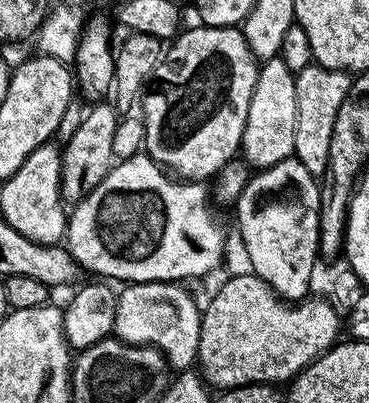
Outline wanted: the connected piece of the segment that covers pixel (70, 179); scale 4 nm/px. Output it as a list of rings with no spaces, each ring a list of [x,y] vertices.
[[[93,103],[86,117],[74,128],[74,133],[61,145],[62,165],[60,166],[60,186],[62,199],[67,205],[79,204],[110,172],[115,163],[114,139],[118,136],[120,113],[113,103]]]

